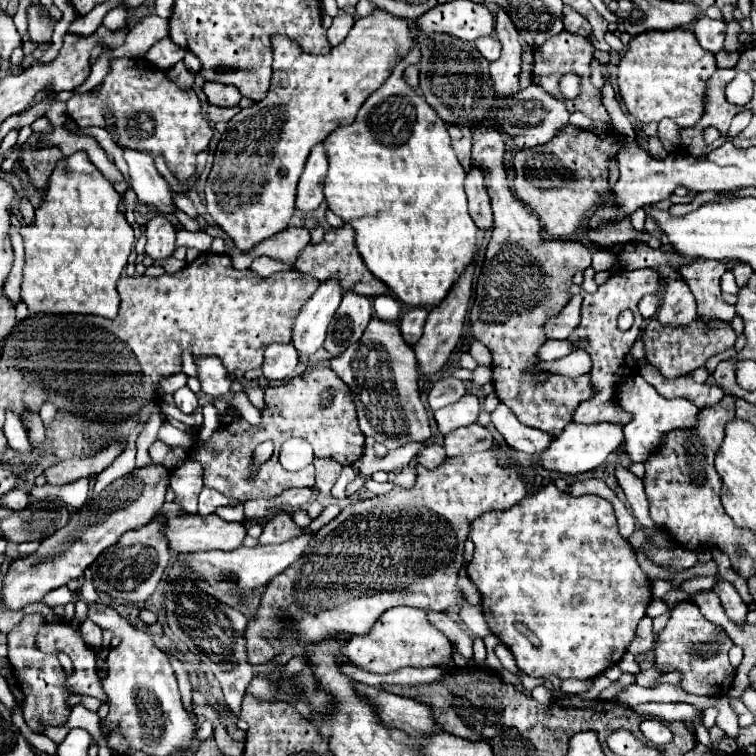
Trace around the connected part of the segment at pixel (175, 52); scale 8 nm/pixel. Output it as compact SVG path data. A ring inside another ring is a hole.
M166 37L150 47L150 51L146 53L146 59L152 65L156 65L160 71L168 71L184 57L184 53L186 51L182 47L178 47L170 37Z

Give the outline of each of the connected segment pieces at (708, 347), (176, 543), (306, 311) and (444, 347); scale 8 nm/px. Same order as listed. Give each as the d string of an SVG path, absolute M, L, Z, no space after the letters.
M650 319L646 329L642 331L642 341L646 347L646 359L650 365L658 367L666 379L676 379L680 375L692 373L698 367L704 367L704 363L726 349L730 349L736 341L736 335L730 327L730 323L702 323L696 319L690 327L666 327L656 319Z
M168 487L166 489L166 501L162 505L162 509L158 511L158 515L162 515L166 519L166 527L164 527L164 537L168 541L168 547L174 551L182 551L182 553L194 553L194 551L212 551L212 549L222 549L222 551L234 551L242 545L242 539L246 537L246 527L242 523L236 521L224 521L220 519L216 513L210 513L206 517L202 515L192 515L192 513L180 513L178 503L176 503L176 495L174 491Z
M324 281L320 283L318 291L304 303L292 329L292 345L300 355L312 355L322 347L326 329L340 301L342 289L338 289L338 281Z
M470 265L464 275L458 279L458 283L452 287L452 291L448 293L448 297L438 305L438 307L432 307L430 313L428 313L428 319L426 319L426 325L424 325L424 335L420 337L420 341L414 345L414 353L416 353L416 361L418 361L418 367L420 371L428 377L428 375L434 375L438 373L450 353L454 351L456 343L460 341L462 337L462 327L464 327L464 319L466 319L466 311L468 311L468 301L470 301L470 285L472 285L472 271L474 271L474 265Z

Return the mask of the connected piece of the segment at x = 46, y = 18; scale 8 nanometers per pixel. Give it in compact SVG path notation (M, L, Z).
M28 7L28 35L38 47L48 47L56 21L44 7Z

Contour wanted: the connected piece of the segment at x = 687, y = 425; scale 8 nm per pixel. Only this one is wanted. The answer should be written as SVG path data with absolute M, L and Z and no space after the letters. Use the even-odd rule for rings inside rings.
M632 375L622 385L618 385L618 401L628 413L632 413L632 421L624 427L624 443L622 443L622 449L632 463L644 463L654 451L662 447L662 441L670 431L696 429L698 407L694 407L690 401L684 399L664 399L640 375Z

